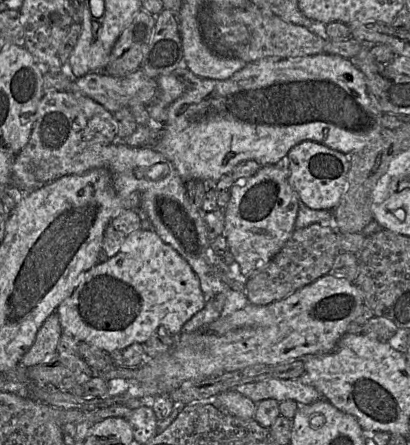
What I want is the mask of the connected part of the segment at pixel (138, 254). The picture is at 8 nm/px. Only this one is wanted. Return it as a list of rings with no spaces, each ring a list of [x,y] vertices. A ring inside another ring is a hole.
[[[139,229],[130,234],[122,243],[120,250],[112,257],[105,261],[98,262],[92,268],[87,270],[80,278],[78,284],[73,289],[71,294],[56,309],[59,316],[62,332],[73,336],[78,342],[86,342],[97,348],[100,348],[108,353],[115,350],[123,349],[133,343],[146,342],[160,327],[164,327],[168,334],[178,335],[182,332],[184,324],[197,312],[202,310],[206,305],[204,294],[200,287],[200,282],[197,275],[189,263],[169,244],[165,243],[154,230]]]

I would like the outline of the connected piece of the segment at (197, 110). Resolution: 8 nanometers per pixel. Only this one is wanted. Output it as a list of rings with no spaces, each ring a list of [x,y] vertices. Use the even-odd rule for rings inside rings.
[[[321,53],[321,54],[316,54],[316,55],[310,55],[310,56],[299,56],[299,57],[291,57],[291,58],[262,58],[259,60],[255,60],[252,62],[248,62],[242,69],[234,73],[230,78],[225,79],[225,80],[216,80],[216,79],[207,79],[207,78],[202,78],[200,83],[195,86],[194,88],[186,89],[183,94],[176,99],[167,109],[167,117],[166,120],[161,128],[161,135],[157,142],[152,146],[152,148],[162,155],[164,155],[169,161],[172,162],[174,165],[175,169],[177,170],[178,174],[180,177],[187,182],[188,180],[191,179],[199,179],[206,181],[208,183],[214,184],[217,182],[222,176],[229,175],[233,169],[239,164],[247,160],[254,160],[258,162],[261,166],[263,165],[275,165],[279,161],[285,162],[287,153],[289,150],[297,145],[298,143],[305,141],[305,140],[310,140],[314,141],[317,143],[320,143],[322,145],[325,145],[333,150],[339,151],[345,155],[350,155],[353,152],[359,151],[363,149],[366,145],[369,143],[377,140],[383,133],[384,130],[389,130],[389,129],[384,129],[381,125],[381,115],[383,113],[378,110],[378,108],[375,105],[375,102],[373,101],[371,95],[368,92],[367,89],[367,84],[366,84],[366,79],[363,75],[363,73],[357,68],[357,66],[354,64],[353,60],[343,58],[339,55],[336,54],[326,54],[326,53]]]

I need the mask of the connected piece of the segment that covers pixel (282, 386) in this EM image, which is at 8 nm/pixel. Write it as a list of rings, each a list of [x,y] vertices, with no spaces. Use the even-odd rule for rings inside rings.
[[[306,375],[298,379],[267,378],[237,385],[232,390],[256,404],[265,399],[274,399],[277,402],[294,400],[298,404],[310,404],[319,399],[319,392],[308,383]]]

